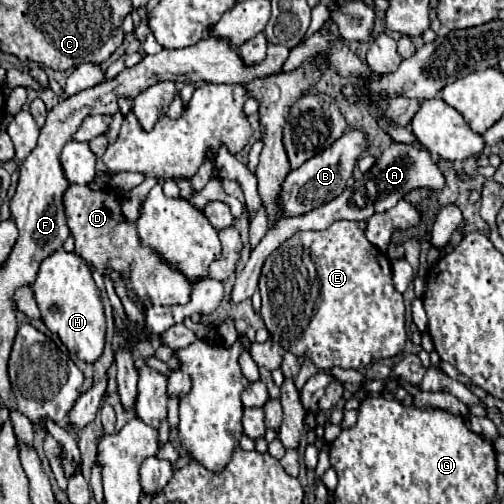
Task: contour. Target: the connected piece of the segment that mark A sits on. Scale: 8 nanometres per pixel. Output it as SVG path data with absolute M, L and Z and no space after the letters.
M392 144L390 148L386 148L382 152L378 162L372 166L372 170L366 172L360 180L356 180L352 188L346 188L338 198L334 198L332 202L328 202L328 204L324 204L320 208L314 208L314 210L310 210L306 214L300 214L300 216L282 216L274 226L270 226L268 234L264 236L264 240L250 254L250 260L244 266L244 270L236 276L230 302L232 304L240 304L246 298L252 298L252 294L258 290L260 268L264 266L264 260L284 240L294 236L294 232L298 232L298 230L324 230L330 224L334 224L336 220L368 220L372 214L386 212L388 208L392 208L398 200L402 200L414 188L440 190L440 188L444 188L444 176L438 170L438 166L432 160L428 150L422 150L418 146L408 146L408 144Z

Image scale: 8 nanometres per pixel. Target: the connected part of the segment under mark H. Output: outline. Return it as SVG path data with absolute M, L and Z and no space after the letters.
M60 248L40 262L38 276L30 288L34 292L46 328L58 334L62 344L70 352L76 352L80 360L96 362L104 350L106 320L100 290L96 288L86 262L74 252L66 252Z

